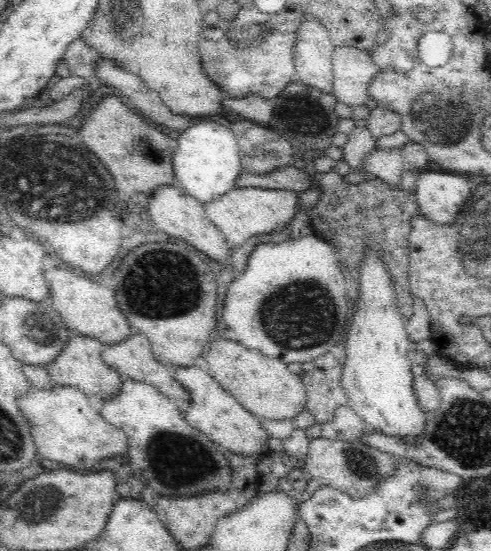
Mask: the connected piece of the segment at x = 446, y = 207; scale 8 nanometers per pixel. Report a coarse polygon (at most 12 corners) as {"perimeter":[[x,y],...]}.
{"perimeter":[[417,172],[422,216],[451,225],[471,185],[465,176]]}

